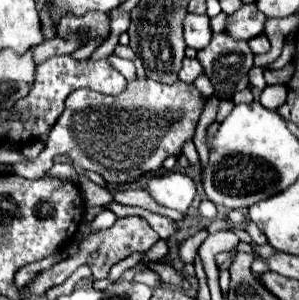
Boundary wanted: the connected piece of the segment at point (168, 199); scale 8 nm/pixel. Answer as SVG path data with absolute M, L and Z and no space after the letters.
M178 171L160 175L160 177L152 177L148 181L146 189L150 191L150 195L160 205L166 205L170 209L182 211L185 217L187 216L188 207L194 201L194 195L196 195L194 181L188 175L178 173Z

